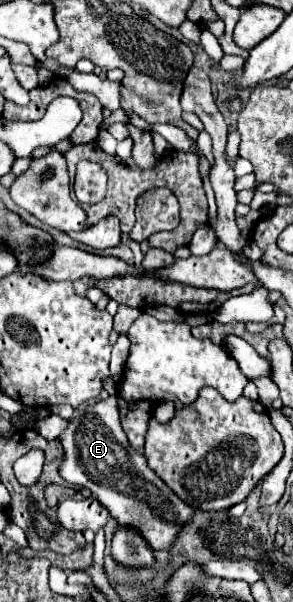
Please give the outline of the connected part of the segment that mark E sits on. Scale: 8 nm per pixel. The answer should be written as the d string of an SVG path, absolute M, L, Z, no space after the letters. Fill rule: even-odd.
M116 396L98 400L82 414L76 414L66 432L60 434L60 440L66 452L60 474L66 482L88 488L110 510L118 524L140 528L154 550L172 550L180 530L192 520L196 510L176 498L176 494L148 468L144 454L128 444L118 420Z

